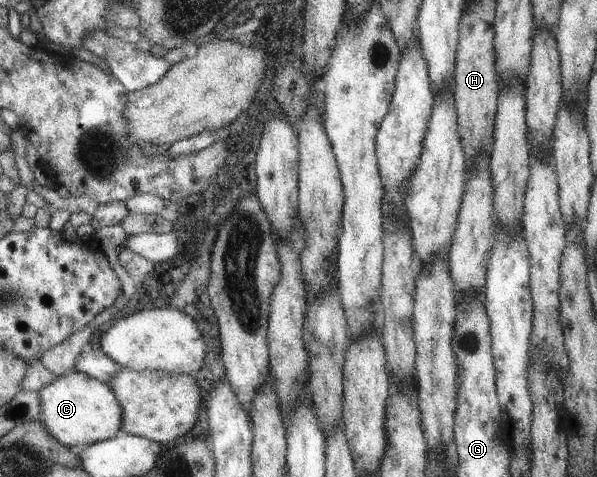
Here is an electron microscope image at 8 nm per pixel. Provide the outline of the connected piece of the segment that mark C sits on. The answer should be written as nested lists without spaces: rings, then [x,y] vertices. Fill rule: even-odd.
[[[70,370],[57,376],[55,381],[43,385],[37,391],[37,399],[39,413],[35,420],[41,423],[41,427],[45,427],[51,439],[69,449],[76,450],[89,443],[119,435],[119,403],[115,401],[115,395],[105,382],[101,383],[97,379],[87,377],[85,373]]]

